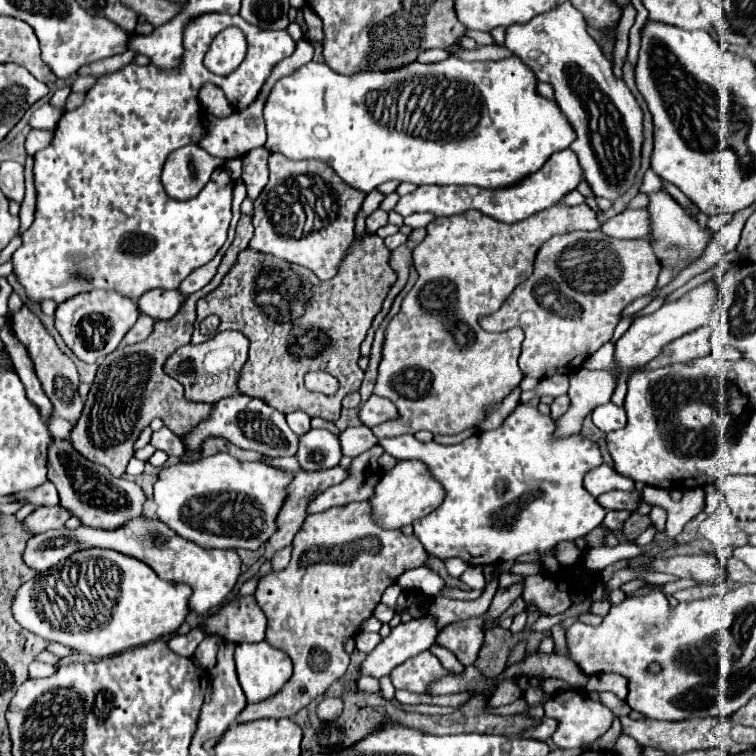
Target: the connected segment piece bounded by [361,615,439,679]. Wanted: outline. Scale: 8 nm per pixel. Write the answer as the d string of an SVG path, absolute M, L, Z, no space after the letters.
M421 615L407 623L399 623L361 663L361 675L383 677L391 669L409 657L427 651L437 637L437 619L433 615Z

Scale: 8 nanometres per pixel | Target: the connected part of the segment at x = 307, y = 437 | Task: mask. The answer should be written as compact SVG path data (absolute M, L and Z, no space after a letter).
M311 429L299 437L299 449L295 457L303 471L331 469L341 459L339 439L327 429Z

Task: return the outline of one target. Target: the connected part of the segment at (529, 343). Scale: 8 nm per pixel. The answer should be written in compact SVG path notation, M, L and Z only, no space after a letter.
M601 231L555 235L539 249L531 277L517 285L503 307L481 321L481 327L487 331L521 327L525 331L519 357L525 377L571 375L611 339L623 307L657 287L659 271L661 265L647 239L621 241Z

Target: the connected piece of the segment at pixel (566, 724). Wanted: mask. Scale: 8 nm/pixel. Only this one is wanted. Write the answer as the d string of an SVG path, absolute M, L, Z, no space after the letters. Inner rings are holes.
M563 691L563 693L557 693L553 695L545 703L545 715L547 717L553 717L559 721L559 729L555 731L553 735L553 743L559 747L559 749L581 749L585 745L591 745L593 741L597 741L609 727L611 727L611 721L613 721L613 715L609 709L605 709L603 705L595 705L593 699L589 699L587 695L579 693L579 691ZM554 701L567 701L565 704L560 704L560 709L557 709L557 705Z

